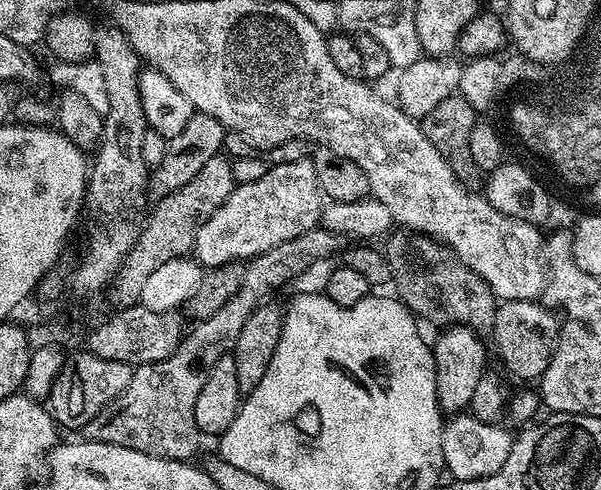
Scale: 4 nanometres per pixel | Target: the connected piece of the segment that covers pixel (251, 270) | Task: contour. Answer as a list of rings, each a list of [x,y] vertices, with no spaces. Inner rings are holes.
[[[315,228],[304,232],[300,236],[292,236],[292,240],[284,240],[283,244],[274,245],[268,252],[260,253],[249,259],[243,267],[242,278],[236,292],[228,300],[212,312],[212,316],[201,319],[194,331],[187,333],[181,339],[178,347],[164,360],[158,363],[146,363],[135,369],[132,376],[132,384],[128,384],[126,391],[116,400],[109,402],[92,420],[84,427],[84,434],[91,442],[107,442],[124,448],[132,448],[136,452],[148,452],[152,456],[171,458],[177,462],[193,459],[198,450],[200,435],[196,428],[196,396],[200,396],[200,388],[204,388],[206,372],[220,360],[220,356],[231,353],[236,344],[236,336],[244,329],[244,324],[256,308],[260,308],[278,289],[284,287],[288,282],[294,282],[301,274],[306,274],[321,258],[330,258],[344,245],[344,239],[340,234],[334,234],[325,228]]]

